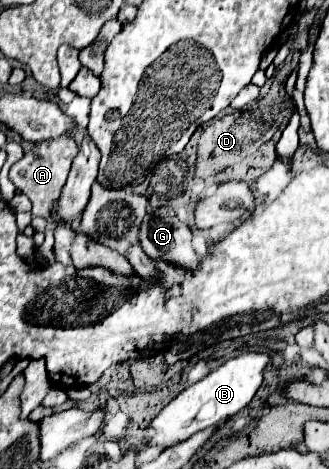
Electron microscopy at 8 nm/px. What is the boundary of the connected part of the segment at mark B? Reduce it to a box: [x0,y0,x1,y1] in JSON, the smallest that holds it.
[147,350,271,446]

